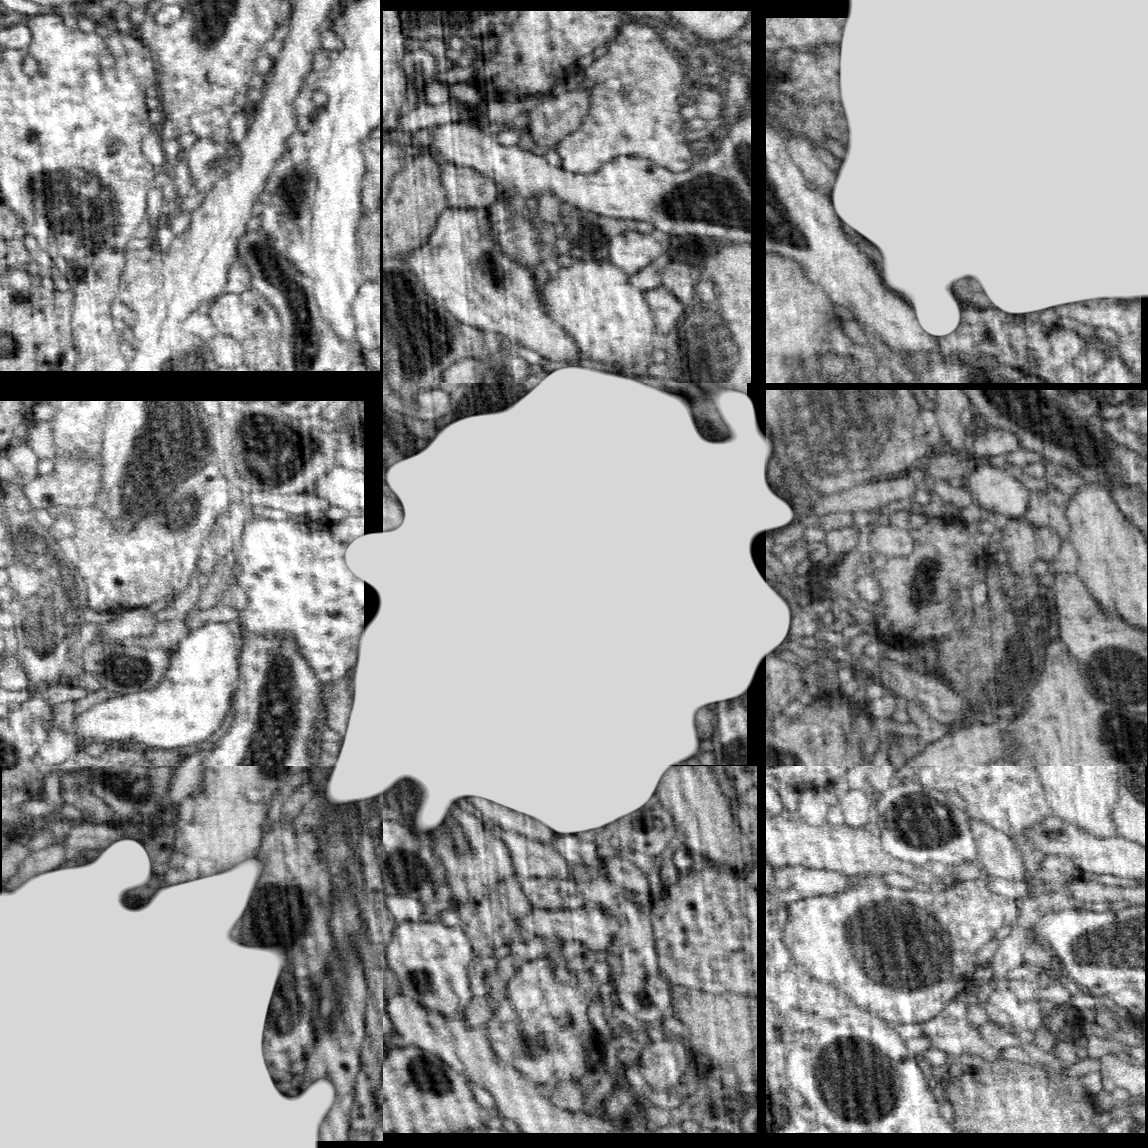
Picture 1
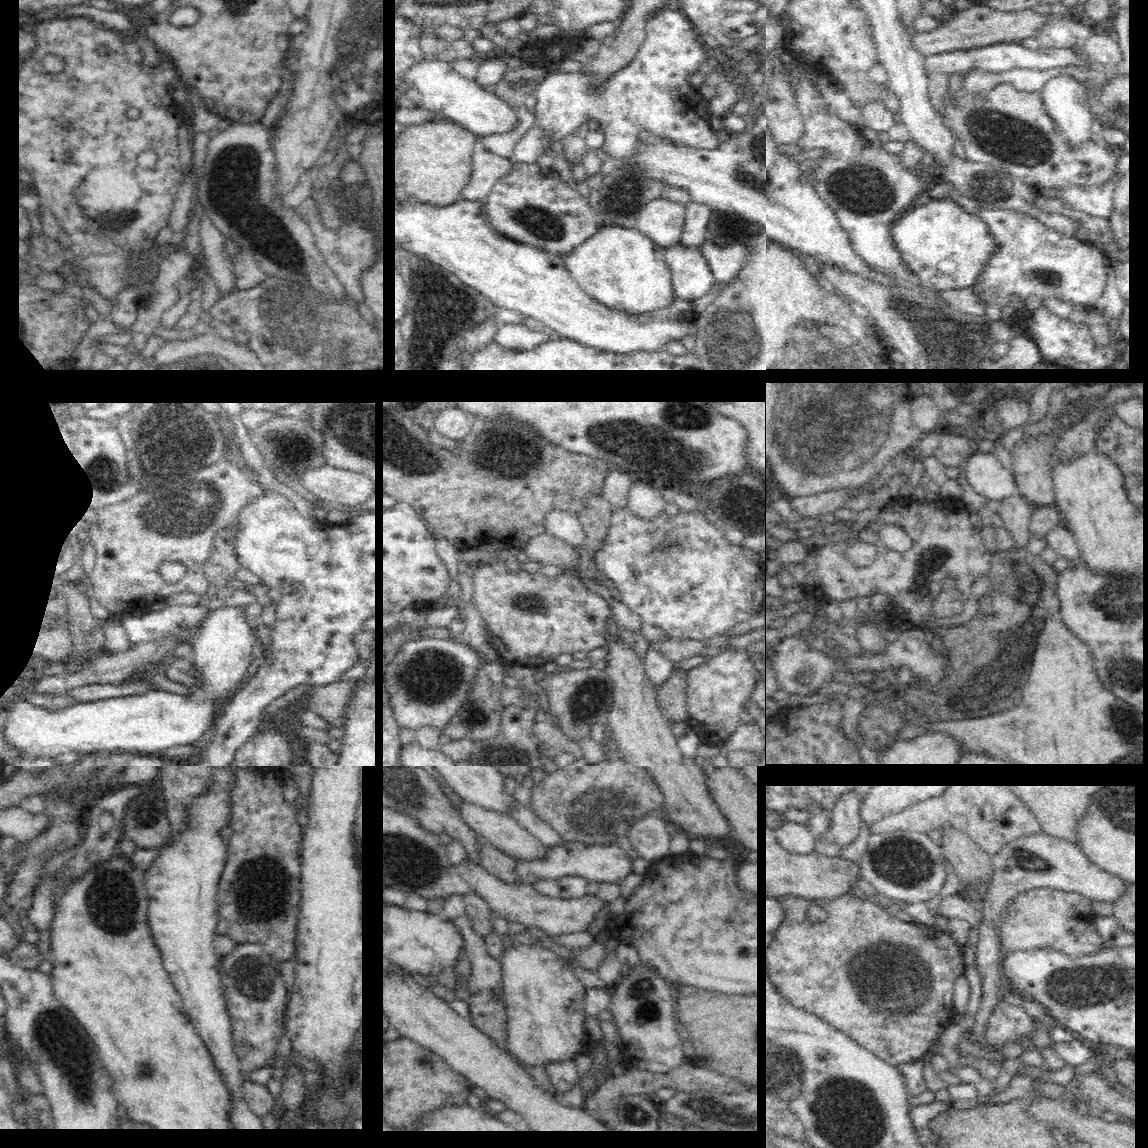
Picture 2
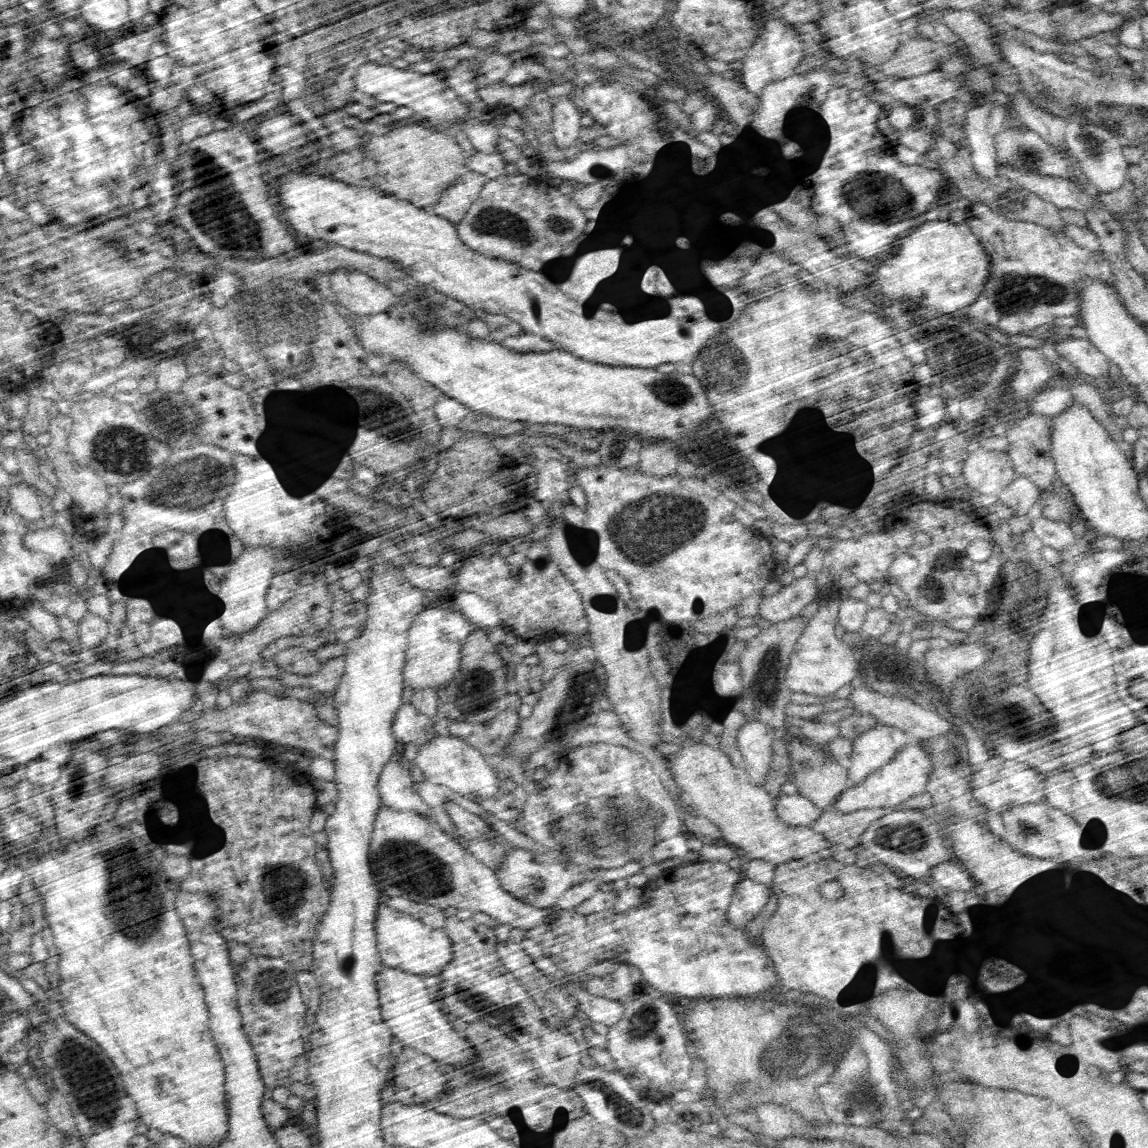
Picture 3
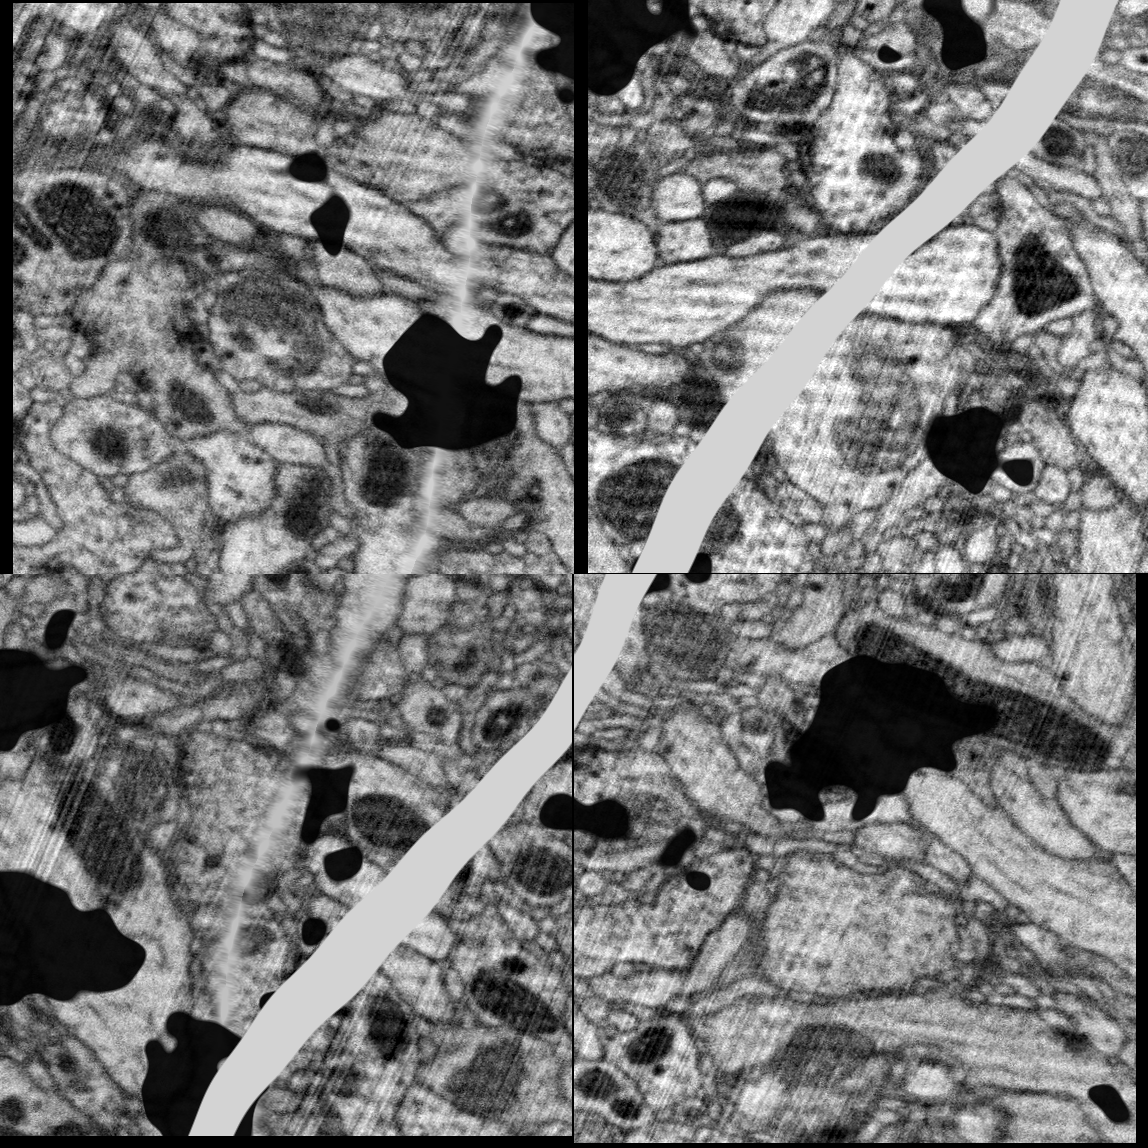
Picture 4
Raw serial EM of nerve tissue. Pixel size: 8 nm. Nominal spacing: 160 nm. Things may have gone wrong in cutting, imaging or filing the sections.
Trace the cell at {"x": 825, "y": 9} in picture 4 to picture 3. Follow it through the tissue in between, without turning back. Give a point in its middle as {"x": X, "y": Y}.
{"x": 776, "y": 52}

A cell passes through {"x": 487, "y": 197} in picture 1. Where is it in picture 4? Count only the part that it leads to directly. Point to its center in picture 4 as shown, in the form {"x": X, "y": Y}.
{"x": 440, "y": 213}

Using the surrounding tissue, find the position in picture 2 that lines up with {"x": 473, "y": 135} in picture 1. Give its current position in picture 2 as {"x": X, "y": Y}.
{"x": 500, "y": 111}

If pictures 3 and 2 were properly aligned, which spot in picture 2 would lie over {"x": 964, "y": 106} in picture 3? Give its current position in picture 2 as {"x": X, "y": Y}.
{"x": 945, "y": 92}

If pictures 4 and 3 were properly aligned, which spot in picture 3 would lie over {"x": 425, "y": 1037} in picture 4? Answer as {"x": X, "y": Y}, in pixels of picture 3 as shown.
{"x": 395, "y": 1039}

